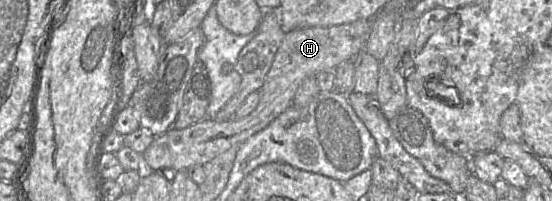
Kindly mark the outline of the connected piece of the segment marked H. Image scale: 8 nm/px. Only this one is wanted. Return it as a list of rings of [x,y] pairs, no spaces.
[[[360,19],[331,27],[296,28],[286,32],[259,91],[260,101],[253,112],[242,119],[217,121],[204,118],[184,129],[171,127],[167,132],[156,136],[142,153],[145,169],[154,172],[164,169],[180,171],[195,165],[204,166],[231,147],[240,146],[291,106],[299,85],[306,77],[317,75],[321,71],[334,70],[341,63],[353,60],[364,49],[371,28],[372,19]]]

